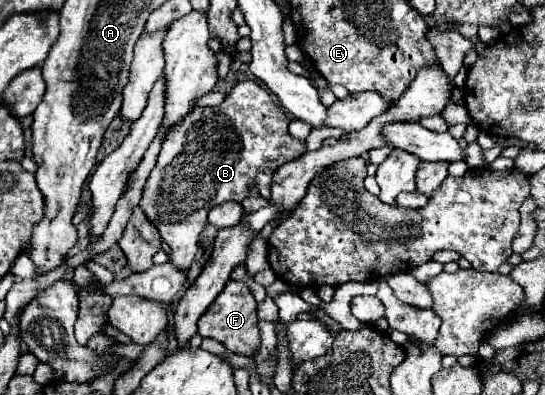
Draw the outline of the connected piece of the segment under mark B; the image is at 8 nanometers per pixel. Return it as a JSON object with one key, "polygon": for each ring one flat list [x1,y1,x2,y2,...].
{"polygon":[[246,80,246,82,238,82,232,88,232,92,224,98,224,102,216,106,216,116,214,116,214,108,194,108,192,114,188,114,182,122,178,122,172,128,172,132,166,136,162,144,156,166,148,176,140,200,140,206,144,208,148,220,158,228,162,240,172,250,170,262,176,262,176,266,184,266,184,270,190,268,194,254,198,250,200,232,204,230,208,212,214,206,230,200,242,202,248,196,250,186,258,188,260,196,264,198,270,196,270,180,276,168,306,152,306,144,288,134,288,124,290,118,274,102,270,92,264,90,254,80]]}

